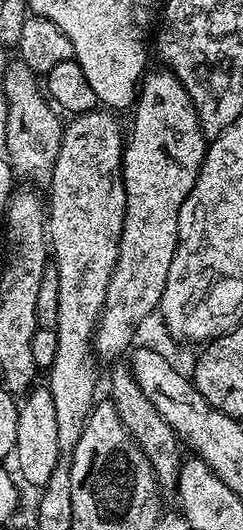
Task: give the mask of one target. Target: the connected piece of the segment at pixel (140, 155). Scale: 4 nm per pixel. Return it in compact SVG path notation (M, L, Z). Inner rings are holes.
M167 69L159 70L160 71L149 70L147 74L145 74L136 97L134 110L131 112L131 115L133 114L132 139L130 135L124 149L124 165L122 168L124 172L124 192L126 193L126 213L124 214L124 224L122 225L122 237L120 238L120 248L118 249L118 261L114 265L114 273L110 277L110 285L106 289L106 301L104 302L104 308L100 314L98 325L96 326L96 334L92 336L94 354L97 360L100 361L104 361L104 359L116 359L124 350L127 352L129 348L133 346L132 338L135 337L136 330L138 330L151 315L155 316L157 314L158 308L162 303L162 295L166 289L166 276L170 274L172 262L174 261L174 249L180 244L180 210L182 209L182 205L188 202L190 189L196 187L198 173L204 169L206 136L204 130L200 128L200 118L196 115L190 93L186 93L182 81L178 81L178 77L173 75L171 71Z

